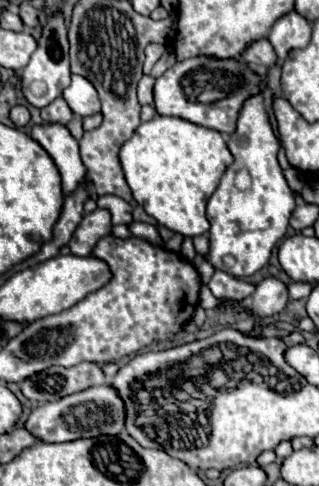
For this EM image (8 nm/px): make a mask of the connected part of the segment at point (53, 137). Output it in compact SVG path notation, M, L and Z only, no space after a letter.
M44 122L34 126L32 138L52 156L62 176L64 194L72 192L72 188L76 188L76 180L80 180L80 176L84 176L86 172L80 160L76 138L70 134L70 130L64 124L56 124L56 122Z

